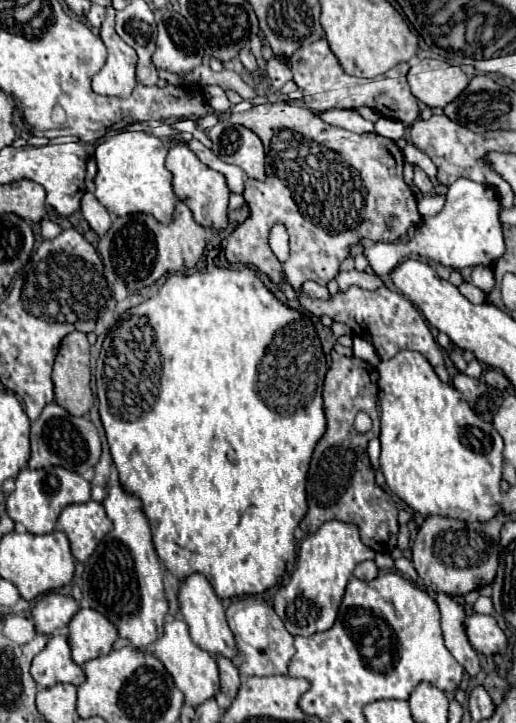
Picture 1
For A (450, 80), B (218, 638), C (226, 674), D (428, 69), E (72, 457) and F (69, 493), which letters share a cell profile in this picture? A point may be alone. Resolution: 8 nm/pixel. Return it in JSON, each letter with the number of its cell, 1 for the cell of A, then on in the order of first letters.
{"A":1,"B":2,"C":3,"D":1,"E":4,"F":5}

